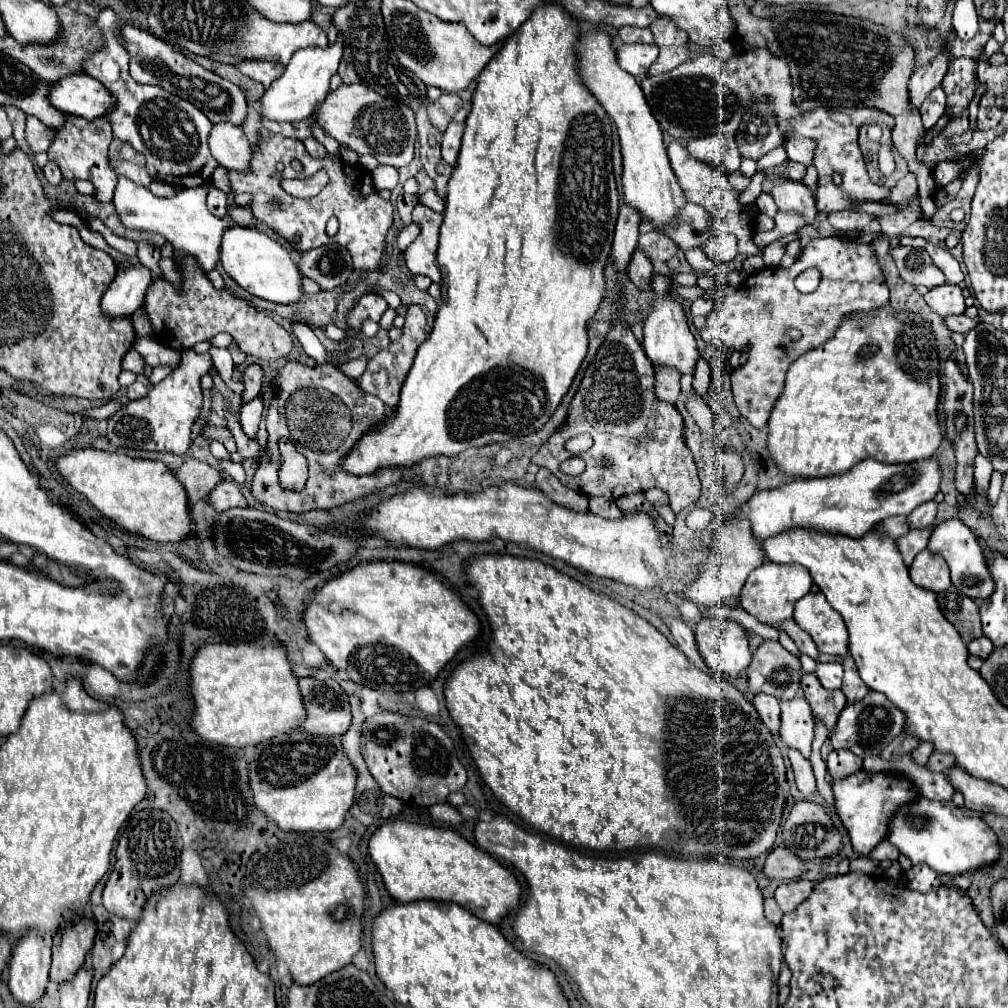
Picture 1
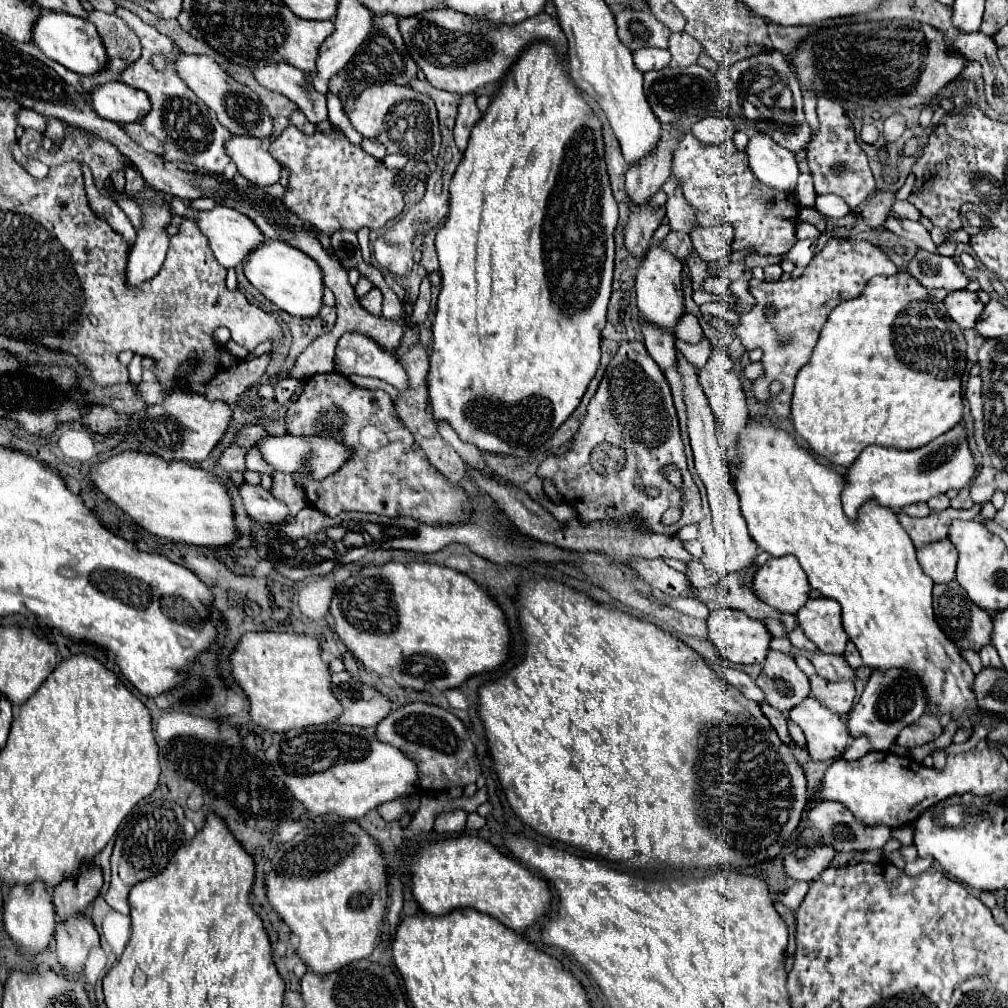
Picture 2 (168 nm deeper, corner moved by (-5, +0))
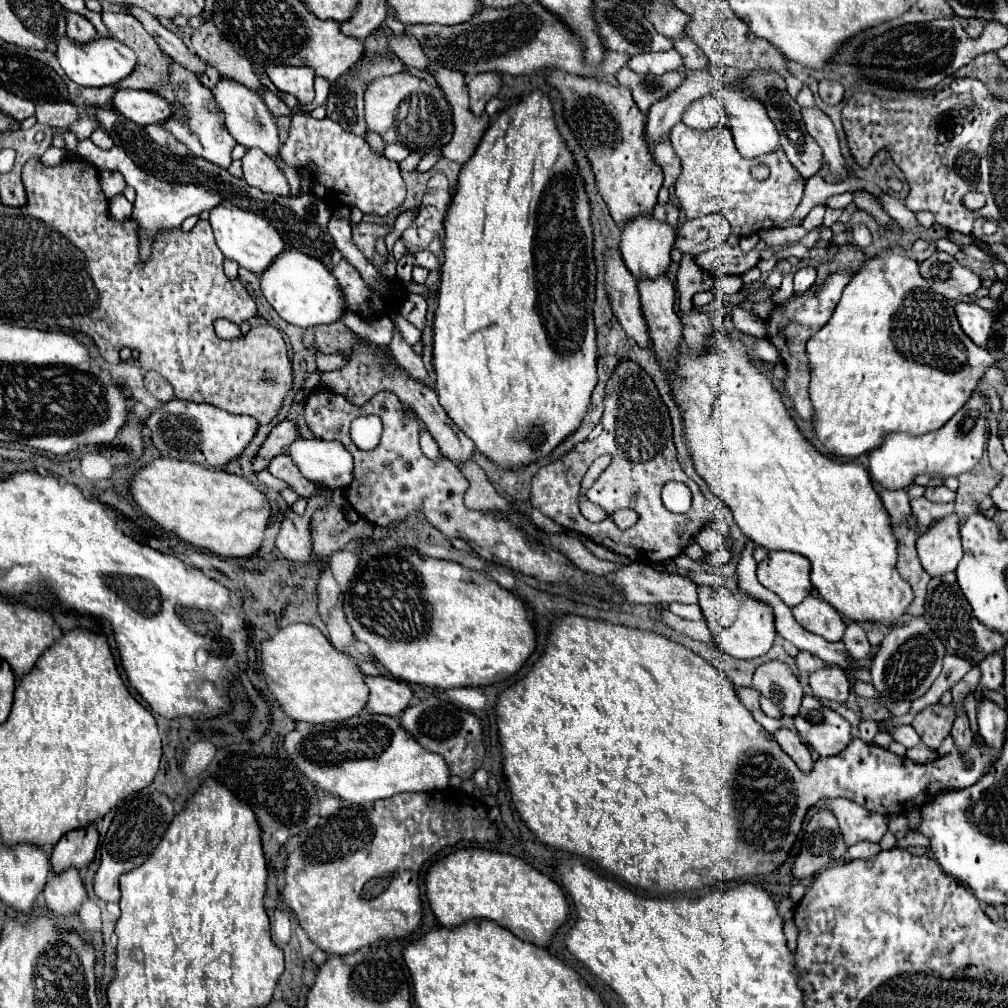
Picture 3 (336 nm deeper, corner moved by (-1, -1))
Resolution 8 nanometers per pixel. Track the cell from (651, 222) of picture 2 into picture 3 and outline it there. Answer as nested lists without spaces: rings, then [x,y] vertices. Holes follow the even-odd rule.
[[[546,70],[546,80],[560,92],[564,120],[586,152],[596,178],[596,190],[608,204],[616,224],[622,228],[628,218],[652,212],[662,186],[662,170],[656,166],[644,138],[646,114],[636,110],[628,88],[620,84],[612,86],[596,78],[564,74],[564,70]]]

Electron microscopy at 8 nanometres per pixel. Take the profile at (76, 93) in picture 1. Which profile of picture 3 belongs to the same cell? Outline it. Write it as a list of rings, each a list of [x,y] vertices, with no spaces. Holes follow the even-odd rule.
[[[118,90],[114,94],[114,108],[140,126],[160,124],[172,114],[172,106],[148,90]]]

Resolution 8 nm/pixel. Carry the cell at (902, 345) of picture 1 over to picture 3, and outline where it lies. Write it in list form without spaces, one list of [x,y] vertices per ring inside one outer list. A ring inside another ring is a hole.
[[[892,246],[892,248],[882,248],[876,252],[874,258],[866,260],[860,270],[852,276],[852,280],[848,282],[848,286],[842,292],[842,298],[838,302],[838,306],[834,308],[832,318],[828,320],[828,324],[816,332],[808,342],[806,342],[806,352],[808,352],[808,360],[812,364],[812,378],[810,378],[810,400],[814,404],[816,410],[816,418],[814,418],[814,430],[820,438],[820,442],[828,448],[828,452],[836,458],[856,458],[860,454],[870,452],[874,446],[880,446],[880,442],[884,442],[884,434],[894,434],[894,432],[908,432],[908,434],[928,434],[934,432],[938,428],[942,428],[964,404],[966,400],[972,396],[972,390],[976,388],[978,380],[984,376],[984,372],[994,366],[994,358],[988,354],[986,348],[978,348],[966,334],[964,330],[960,330],[960,324],[956,322],[956,312],[954,312],[954,302],[944,298],[942,294],[934,292],[934,298],[930,296],[930,286],[928,282],[920,276],[918,270],[918,262],[912,260],[908,256],[908,252],[900,246]]]

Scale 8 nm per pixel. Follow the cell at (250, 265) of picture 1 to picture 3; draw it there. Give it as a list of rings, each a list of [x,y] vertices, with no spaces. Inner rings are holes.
[[[294,248],[282,252],[268,266],[268,270],[260,276],[260,286],[262,286],[264,298],[278,312],[278,316],[288,324],[294,324],[300,328],[332,324],[332,322],[338,322],[348,312],[344,292],[336,282],[332,270],[320,260]]]

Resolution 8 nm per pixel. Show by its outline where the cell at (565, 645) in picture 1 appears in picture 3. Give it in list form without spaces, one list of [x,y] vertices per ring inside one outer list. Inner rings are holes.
[[[560,616],[558,624],[552,624],[552,636],[546,644],[546,650],[542,652],[540,660],[532,666],[532,670],[514,686],[502,692],[498,706],[498,736],[504,756],[504,774],[510,784],[512,802],[520,814],[520,818],[526,822],[526,826],[534,832],[534,836],[552,848],[578,854],[584,858],[590,858],[598,862],[600,868],[614,874],[630,886],[648,890],[648,892],[682,892],[682,890],[698,890],[704,886],[710,886],[714,882],[722,880],[740,880],[744,876],[760,876],[770,874],[778,866],[782,866],[792,852],[796,838],[802,830],[804,816],[810,806],[814,806],[818,800],[826,798],[846,798],[852,800],[870,812],[878,814],[904,814],[906,810],[924,806],[930,798],[930,786],[932,786],[932,798],[942,794],[944,790],[960,790],[968,788],[974,782],[978,782],[986,768],[992,766],[994,758],[990,748],[980,748],[978,744],[972,744],[970,752],[960,756],[958,750],[952,750],[950,754],[936,758],[928,764],[916,764],[904,756],[896,756],[890,750],[884,750],[874,744],[866,744],[860,738],[854,738],[840,754],[818,758],[816,766],[810,774],[804,774],[798,770],[798,766],[792,762],[788,754],[778,746],[772,734],[768,734],[744,708],[740,698],[736,696],[734,686],[728,682],[728,678],[718,672],[712,664],[708,664],[698,654],[686,650],[684,646],[654,634],[644,632],[628,626],[618,626],[610,622],[590,620],[582,616]]]

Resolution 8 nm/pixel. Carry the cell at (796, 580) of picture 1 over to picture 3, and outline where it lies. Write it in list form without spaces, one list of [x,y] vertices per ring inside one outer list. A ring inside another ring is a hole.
[[[768,552],[758,564],[758,580],[790,608],[798,606],[812,592],[808,560],[792,552]]]

